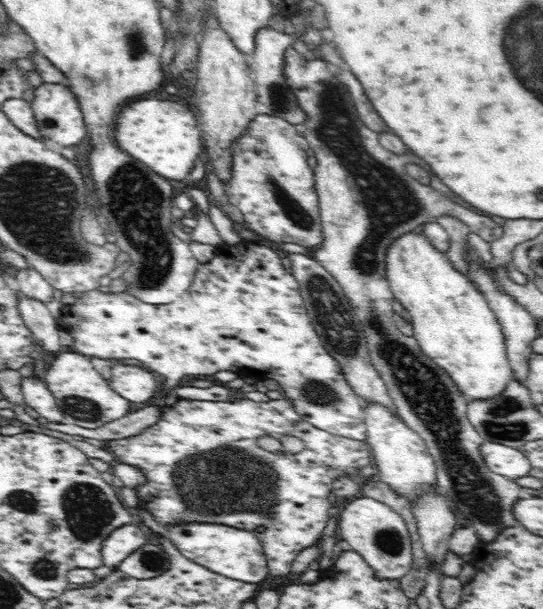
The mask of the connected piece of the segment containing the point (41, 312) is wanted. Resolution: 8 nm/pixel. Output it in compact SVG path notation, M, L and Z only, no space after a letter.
M20 292L17 293L17 307L25 325L32 331L35 344L41 346L50 355L62 353L64 346L60 344L59 324L52 316L46 303L32 299Z

